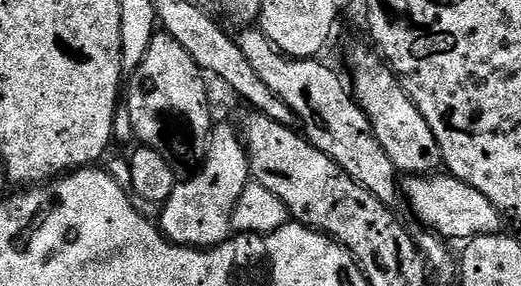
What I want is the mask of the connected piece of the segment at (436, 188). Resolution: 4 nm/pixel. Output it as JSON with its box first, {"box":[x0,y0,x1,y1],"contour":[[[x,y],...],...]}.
{"box":[403,172,503,240],"contour":[[[448,172],[406,177],[403,182],[403,198],[409,201],[414,216],[425,225],[422,227],[432,228],[442,239],[468,240],[481,234],[502,233],[503,216],[493,207],[491,200],[487,200],[483,192],[475,192],[475,188],[463,184]]]}

